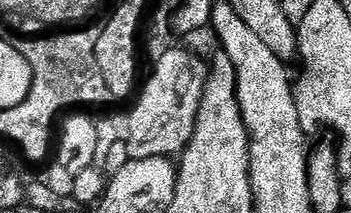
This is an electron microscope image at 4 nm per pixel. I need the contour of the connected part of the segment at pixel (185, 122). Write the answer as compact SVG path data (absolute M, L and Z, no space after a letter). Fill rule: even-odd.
M170 48L160 58L155 59L156 67L152 70L152 75L148 78L148 83L139 91L135 99L136 107L128 114L128 134L126 130L126 140L128 136L128 155L129 159L133 158L172 158L173 156L183 155L184 150L188 147L189 140L194 136L196 127L196 117L200 101L206 88L206 80L210 69L209 63L200 58L195 58L188 50L176 50Z

